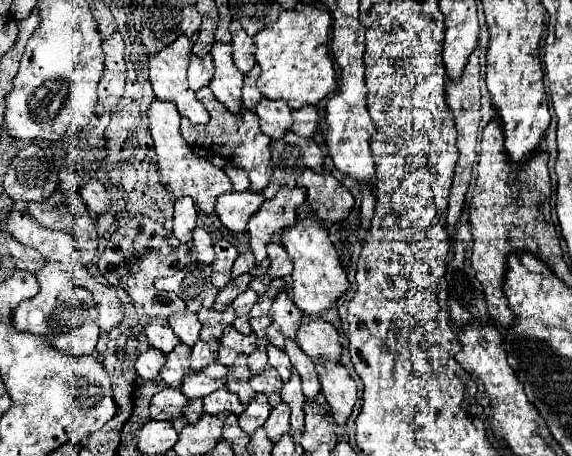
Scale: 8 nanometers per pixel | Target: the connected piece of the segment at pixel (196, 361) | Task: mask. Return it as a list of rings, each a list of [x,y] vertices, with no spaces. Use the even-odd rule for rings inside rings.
[[[216,339],[208,341],[208,343],[202,343],[198,341],[194,347],[192,347],[192,355],[190,355],[190,365],[194,371],[202,371],[204,367],[208,367],[210,363],[214,363],[218,359],[218,347],[220,343]]]

